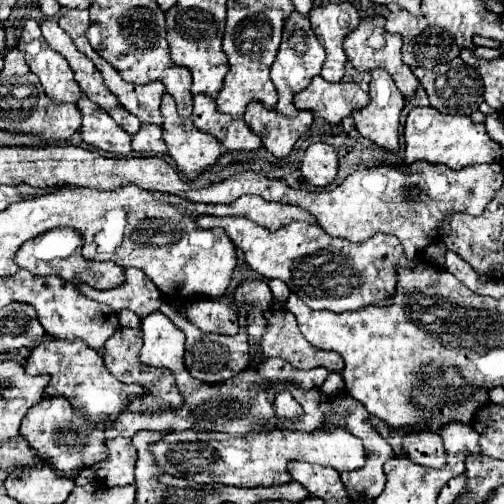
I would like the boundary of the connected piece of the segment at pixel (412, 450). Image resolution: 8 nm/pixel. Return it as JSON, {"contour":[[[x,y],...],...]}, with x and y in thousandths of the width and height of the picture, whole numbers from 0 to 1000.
{"contour":[[[853,853],[806,861],[798,873],[798,889],[817,917],[837,921],[837,925],[873,929],[885,917],[873,865],[865,857],[853,857]]]}

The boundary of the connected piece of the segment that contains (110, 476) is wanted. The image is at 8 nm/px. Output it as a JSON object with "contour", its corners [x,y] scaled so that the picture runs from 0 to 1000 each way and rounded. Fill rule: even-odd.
{"contour":[[[230,869],[214,881],[218,905],[190,921],[187,933],[194,937],[194,952],[210,964],[250,964],[266,956],[266,917],[270,917],[270,893],[262,885],[262,873],[254,869]]]}

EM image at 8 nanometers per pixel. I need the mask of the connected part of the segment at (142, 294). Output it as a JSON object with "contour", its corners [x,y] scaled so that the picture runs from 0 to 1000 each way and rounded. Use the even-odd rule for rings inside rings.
{"contour":[[[250,532],[250,560],[246,567],[222,571],[222,575],[179,575],[179,567],[159,563],[159,579],[175,591],[214,603],[226,619],[238,619],[246,611],[266,615],[278,631],[290,631],[298,619],[317,615],[325,587],[306,567],[306,560],[286,548],[274,532]]]}

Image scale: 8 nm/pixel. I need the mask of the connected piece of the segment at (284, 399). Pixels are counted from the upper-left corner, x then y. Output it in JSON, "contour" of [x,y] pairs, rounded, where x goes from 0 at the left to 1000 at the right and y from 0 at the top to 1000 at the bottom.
{"contour":[[[552,782],[544,806],[552,829],[595,829],[595,802],[575,782]]]}

